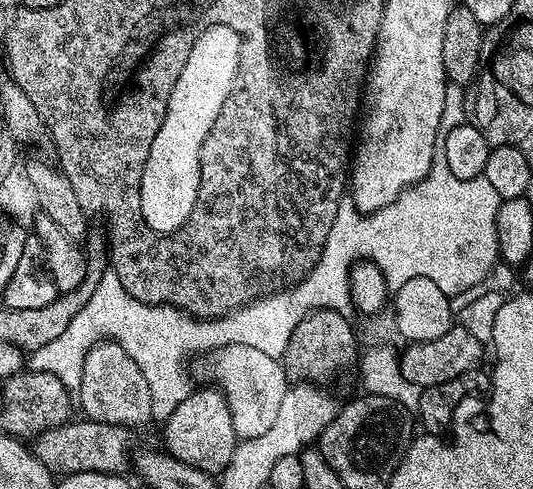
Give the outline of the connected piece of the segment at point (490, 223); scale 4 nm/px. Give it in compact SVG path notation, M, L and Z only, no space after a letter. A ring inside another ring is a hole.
M440 154L435 155L434 162L424 179L406 188L392 203L385 204L372 213L359 212L353 199L344 198L337 207L336 219L332 222L332 228L328 232L328 239L316 266L301 281L297 281L290 292L278 292L267 300L256 298L246 307L238 308L227 316L195 318L186 315L185 312L179 312L177 308L171 308L168 304L145 304L132 298L132 294L124 290L120 278L116 278L116 274L108 270L100 279L92 298L88 299L88 304L76 314L76 318L65 327L65 331L57 335L52 342L32 352L28 360L29 367L36 372L56 374L56 378L60 378L60 382L64 382L66 388L77 389L80 365L88 349L86 332L106 332L102 334L122 346L128 357L140 366L140 371L144 374L151 391L153 419L164 422L172 414L172 410L176 410L176 406L180 406L180 402L184 402L184 398L188 398L192 391L190 372L186 369L190 355L198 356L201 352L210 354L225 348L228 344L239 344L256 346L264 350L264 354L281 358L285 354L292 330L296 330L296 326L309 312L315 312L320 308L336 310L343 314L348 312L347 309L352 306L353 296L352 292L346 292L346 289L351 286L350 272L357 262L369 262L378 266L385 285L394 292L405 282L418 277L433 281L449 297L468 291L472 286L483 283L499 263L500 256L494 253L494 210L502 201L496 190L484 180L454 180L444 168L442 159Z

